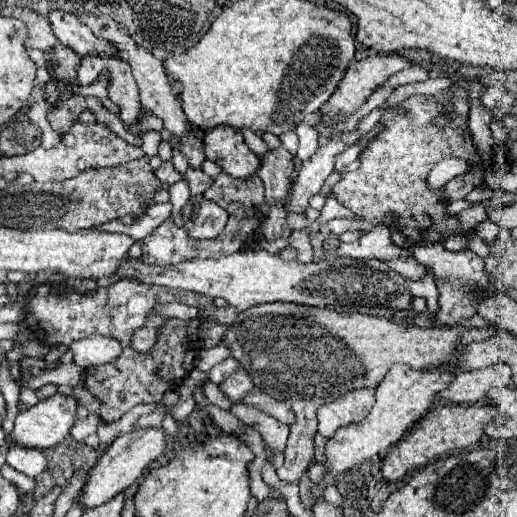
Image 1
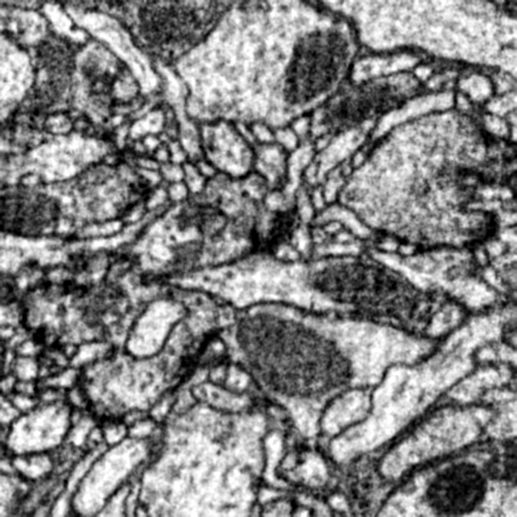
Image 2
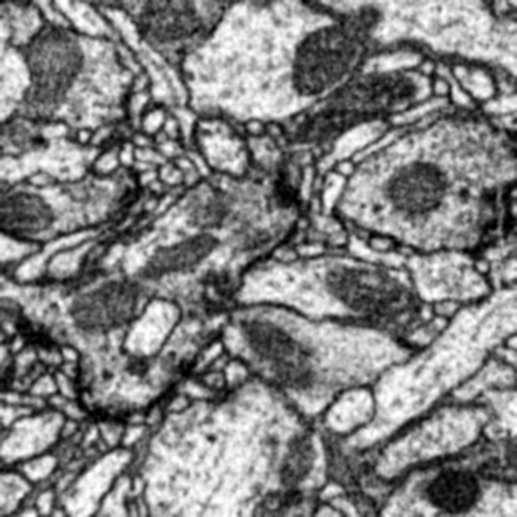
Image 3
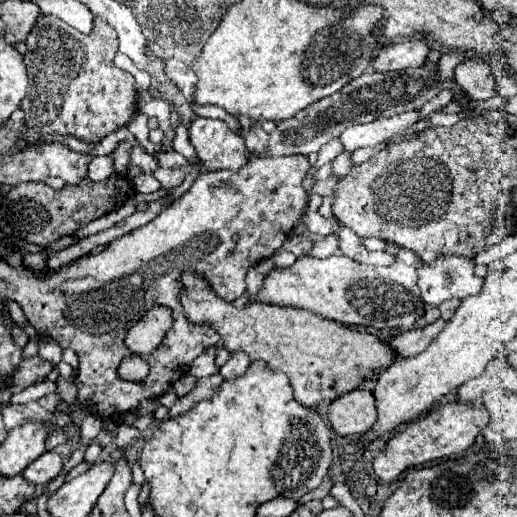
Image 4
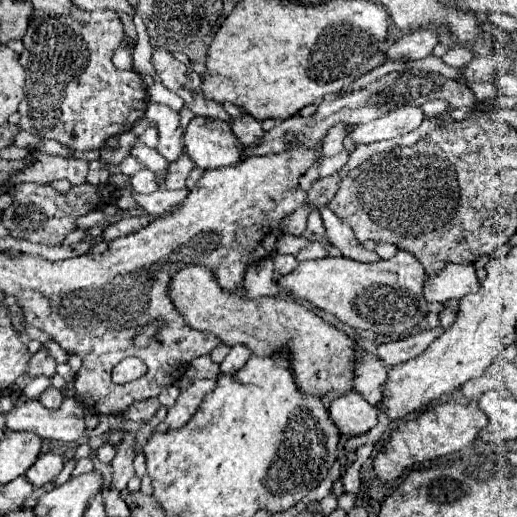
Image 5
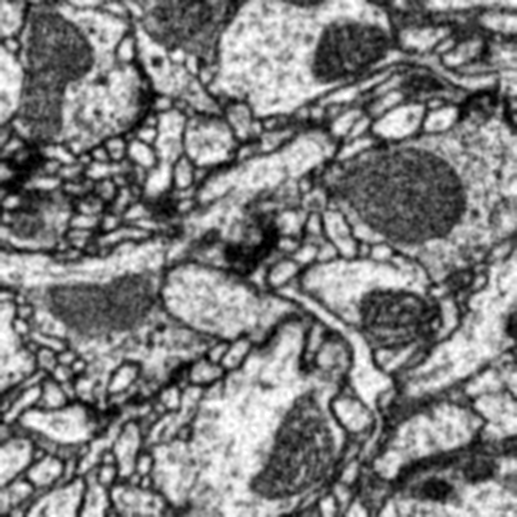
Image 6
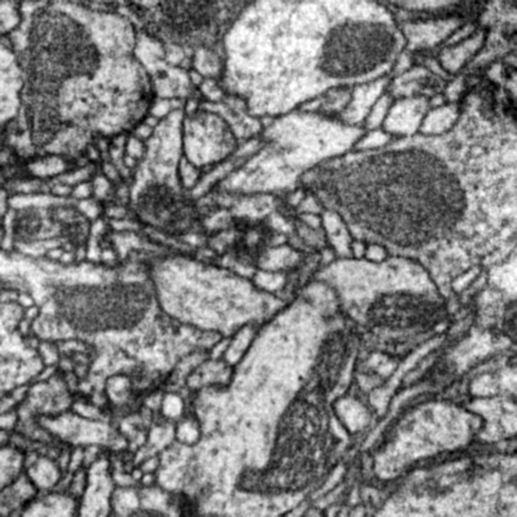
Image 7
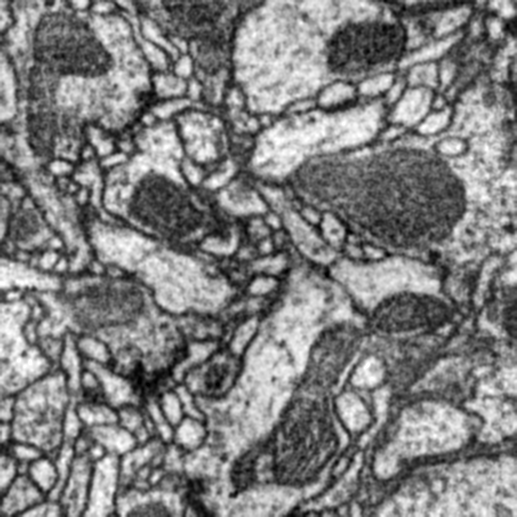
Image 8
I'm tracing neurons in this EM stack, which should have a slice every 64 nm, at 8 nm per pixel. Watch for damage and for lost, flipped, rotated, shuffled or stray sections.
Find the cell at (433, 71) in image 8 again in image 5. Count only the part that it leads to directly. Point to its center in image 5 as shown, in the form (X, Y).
(411, 87)

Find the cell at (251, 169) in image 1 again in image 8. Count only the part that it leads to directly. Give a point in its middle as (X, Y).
(204, 137)

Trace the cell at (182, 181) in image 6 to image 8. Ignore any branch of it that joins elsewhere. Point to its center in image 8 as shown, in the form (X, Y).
(195, 175)

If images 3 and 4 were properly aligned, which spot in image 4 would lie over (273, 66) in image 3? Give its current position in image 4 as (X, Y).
(273, 66)

